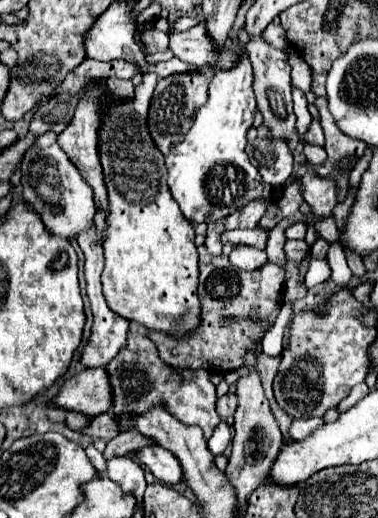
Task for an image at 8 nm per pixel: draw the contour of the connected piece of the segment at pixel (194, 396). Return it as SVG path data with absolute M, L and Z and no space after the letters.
M131 323L127 347L121 349L119 357L111 359L107 363L107 371L111 377L111 385L115 387L115 415L143 415L147 409L151 409L155 403L163 403L171 415L175 415L179 421L187 425L199 425L205 433L205 437L211 437L213 429L219 425L219 415L215 411L217 391L211 383L211 375L205 369L177 369L163 363L163 359L157 355L155 343L145 337L145 329Z

